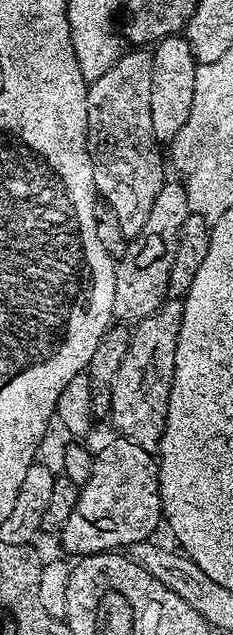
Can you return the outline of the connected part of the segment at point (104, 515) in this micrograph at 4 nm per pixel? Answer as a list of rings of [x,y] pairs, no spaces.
[[[115,436],[108,446],[94,451],[93,473],[89,480],[79,488],[79,499],[69,512],[69,520],[65,520],[62,530],[57,535],[57,541],[63,545],[67,554],[86,556],[88,554],[101,554],[115,552],[120,548],[132,546],[134,542],[146,542],[152,537],[163,518],[163,505],[159,495],[159,464],[155,454],[145,452],[145,448],[137,448],[129,440]]]

